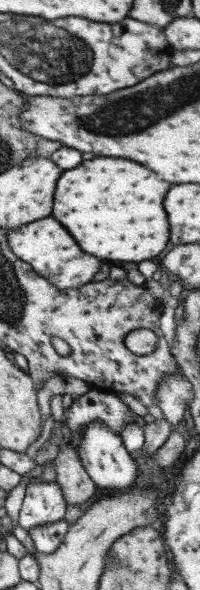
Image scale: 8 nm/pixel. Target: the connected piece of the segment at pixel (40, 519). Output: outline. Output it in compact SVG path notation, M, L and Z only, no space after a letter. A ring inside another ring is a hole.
M34 482L26 487L18 525L30 531L34 527L48 526L64 519L67 502L57 482Z

